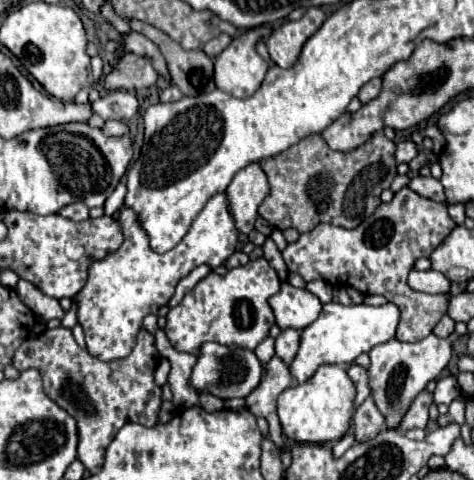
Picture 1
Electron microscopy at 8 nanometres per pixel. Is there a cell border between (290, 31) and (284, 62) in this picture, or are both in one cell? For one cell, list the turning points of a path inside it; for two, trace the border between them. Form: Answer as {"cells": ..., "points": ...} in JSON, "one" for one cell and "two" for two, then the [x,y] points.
{"cells":"one","points":[[288,46]]}

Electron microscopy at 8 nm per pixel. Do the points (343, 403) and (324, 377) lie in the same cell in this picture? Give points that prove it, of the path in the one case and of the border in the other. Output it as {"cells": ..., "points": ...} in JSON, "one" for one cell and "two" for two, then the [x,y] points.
{"cells":"one","points":[[335,392]]}

